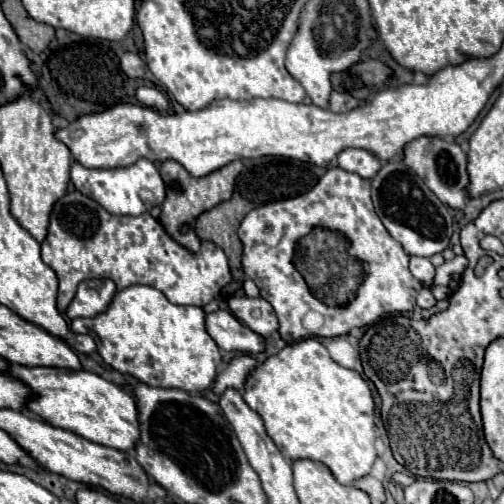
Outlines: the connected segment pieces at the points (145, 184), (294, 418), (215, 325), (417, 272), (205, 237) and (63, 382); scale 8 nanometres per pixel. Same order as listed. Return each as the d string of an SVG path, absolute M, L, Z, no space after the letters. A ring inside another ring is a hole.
M140 159L130 167L118 167L118 169L86 169L78 163L72 163L70 179L80 193L86 193L86 197L98 201L106 211L114 215L142 215L152 207L162 205L166 199L166 187L162 175L158 167L148 159Z
M302 339L292 345L286 345L280 353L268 357L262 365L254 367L248 373L244 387L244 401L250 405L252 411L256 411L266 427L268 437L276 443L280 453L288 461L300 461L300 459L312 459L324 463L334 477L342 485L350 485L358 477L368 475L374 459L374 401L370 397L368 383L352 369L340 367L334 363L326 351L326 347L316 339Z
M214 311L206 315L206 331L224 351L258 353L262 351L264 339L242 325L230 311Z
M410 257L410 273L418 281L432 281L432 277L434 277L434 265L426 257Z
M236 191L232 201L224 201L222 205L218 205L198 217L198 229L196 229L198 237L202 241L212 241L218 247L222 247L222 251L226 253L226 257L230 261L232 277L236 281L242 281L242 277L244 277L242 265L240 265L242 243L238 241L236 229L240 225L240 219L246 213L250 213L252 209L254 209L254 205Z
M10 365L10 371L36 393L36 399L28 403L28 409L44 421L78 433L88 441L114 447L118 451L132 451L140 443L138 407L134 395L106 381L104 377L90 371L70 371L52 367L28 369L20 365Z

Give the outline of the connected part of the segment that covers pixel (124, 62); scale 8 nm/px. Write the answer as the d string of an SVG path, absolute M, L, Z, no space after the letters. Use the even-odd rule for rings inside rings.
M126 51L126 53L120 57L120 67L122 67L122 71L124 71L128 77L132 77L132 79L144 77L144 73L146 73L146 63L140 59L140 55L130 53L130 51Z

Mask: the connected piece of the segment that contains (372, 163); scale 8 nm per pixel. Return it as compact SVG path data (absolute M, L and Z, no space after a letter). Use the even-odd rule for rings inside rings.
M344 149L338 155L338 165L346 171L358 173L364 179L374 177L374 173L378 173L380 169L378 157L366 149Z

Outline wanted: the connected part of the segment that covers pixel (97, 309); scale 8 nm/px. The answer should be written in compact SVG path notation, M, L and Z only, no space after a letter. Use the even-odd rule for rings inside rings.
M88 279L78 285L78 293L70 303L66 315L70 319L76 317L94 317L102 313L110 299L116 293L116 285L112 279Z

